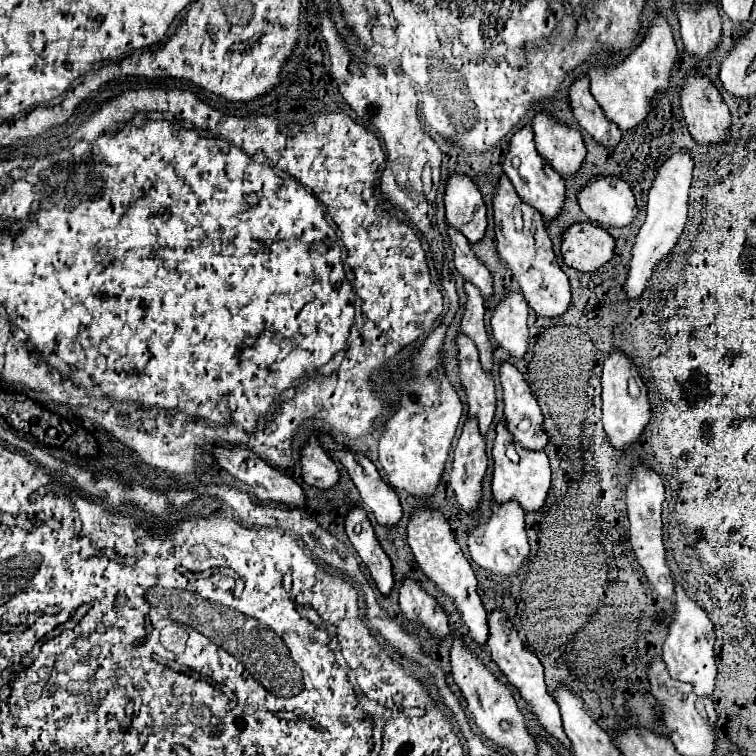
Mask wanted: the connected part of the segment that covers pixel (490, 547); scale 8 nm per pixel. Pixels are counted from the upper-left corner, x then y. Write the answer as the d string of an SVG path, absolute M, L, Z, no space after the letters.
M492 500L490 518L484 524L478 524L468 530L468 550L470 550L472 560L478 566L494 574L512 574L518 568L522 568L522 564L530 556L530 544L528 544L528 536L524 530L522 506L516 500L508 500L502 504Z

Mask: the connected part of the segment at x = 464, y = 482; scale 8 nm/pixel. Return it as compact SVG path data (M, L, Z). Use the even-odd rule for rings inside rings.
M468 418L458 438L450 472L450 486L456 494L456 500L466 512L476 510L480 502L486 466L488 458L484 436L478 430L476 418Z

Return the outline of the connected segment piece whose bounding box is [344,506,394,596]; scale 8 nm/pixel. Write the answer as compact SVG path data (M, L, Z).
M356 506L350 508L344 518L344 528L346 528L346 534L352 542L352 546L360 554L366 568L370 570L370 576L376 580L378 590L384 596L388 596L392 590L392 584L394 584L392 564L390 564L390 558L384 554L382 546L378 544L366 512Z

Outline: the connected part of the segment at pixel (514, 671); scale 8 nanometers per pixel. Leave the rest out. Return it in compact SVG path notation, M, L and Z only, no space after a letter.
M492 610L492 612L488 614L488 642L486 642L486 646L490 648L492 660L500 666L500 670L506 674L506 678L518 688L520 696L528 702L528 706L530 706L530 710L536 714L538 722L540 722L554 738L558 738L566 748L570 748L568 736L566 736L564 730L562 730L558 706L556 706L554 698L546 692L542 662L536 658L534 652L530 652L530 650L524 646L524 642L518 638L518 632L516 632L514 624L510 622L510 618L508 618L502 610Z

